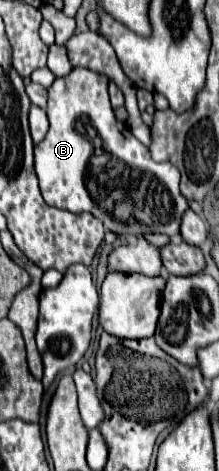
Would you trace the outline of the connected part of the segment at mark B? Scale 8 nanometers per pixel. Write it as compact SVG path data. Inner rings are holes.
M82 66L72 68L68 76L56 78L48 88L46 114L50 122L48 134L34 146L36 174L46 204L74 214L90 212L100 218L108 230L124 238L134 238L146 232L166 234L174 240L180 236L180 218L188 210L188 202L178 190L180 174L170 162L154 162L148 148L128 132L124 122L114 118L108 100L108 76Z

